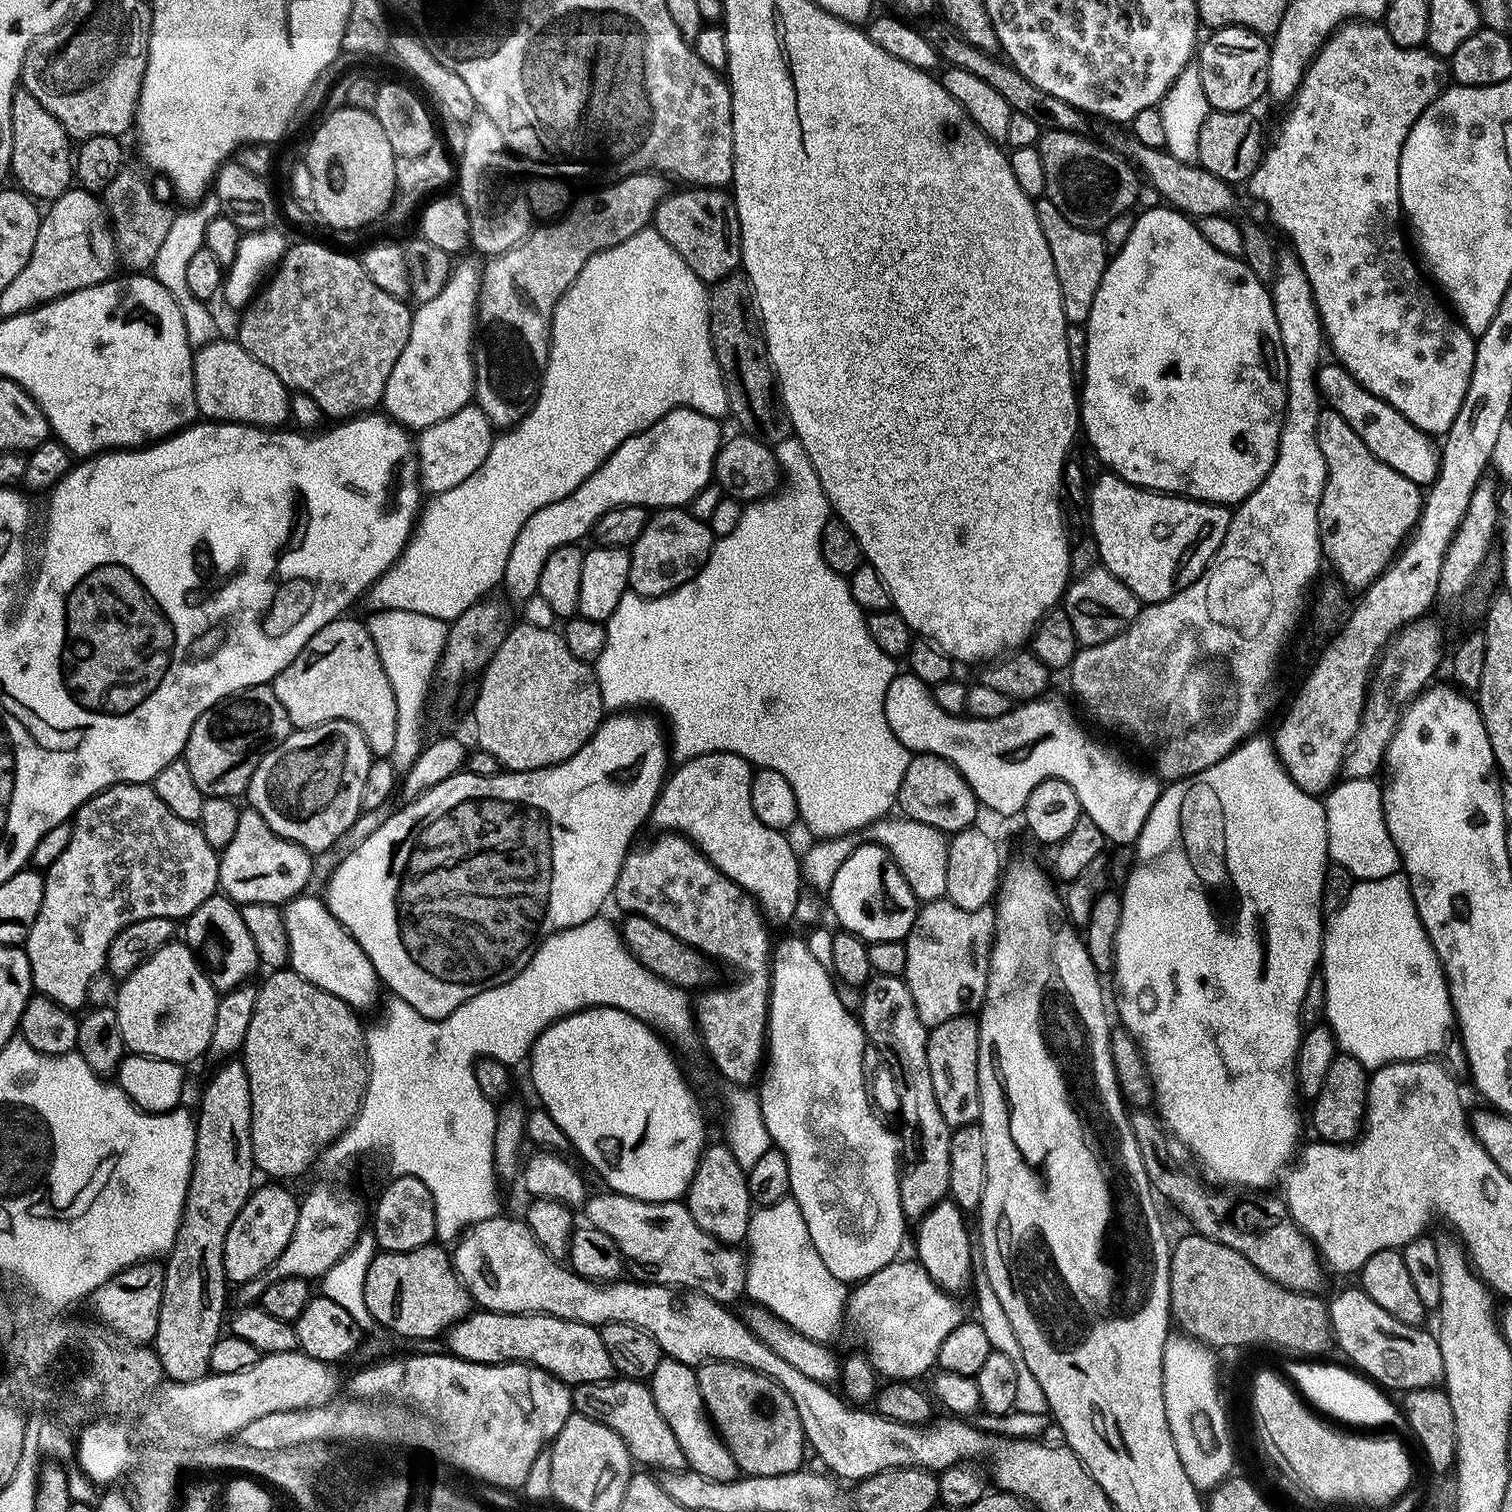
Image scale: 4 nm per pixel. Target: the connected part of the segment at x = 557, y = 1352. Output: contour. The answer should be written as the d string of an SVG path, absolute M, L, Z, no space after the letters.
M476 1310L458 1321L453 1328L448 1329L447 1340L447 1351L460 1360L475 1364L515 1364L517 1362L532 1364L535 1368L546 1370L551 1376L563 1380L569 1386L611 1380L614 1376L610 1354L606 1354L606 1346L602 1346L600 1328L591 1324L579 1324L577 1320L563 1320L557 1316L543 1314Z

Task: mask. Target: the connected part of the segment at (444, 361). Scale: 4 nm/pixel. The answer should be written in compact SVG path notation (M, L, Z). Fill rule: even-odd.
M459 261L438 298L430 298L413 311L406 350L398 354L398 362L390 370L382 401L383 411L403 428L423 430L469 407L476 386L474 329L478 324L481 275L479 263Z

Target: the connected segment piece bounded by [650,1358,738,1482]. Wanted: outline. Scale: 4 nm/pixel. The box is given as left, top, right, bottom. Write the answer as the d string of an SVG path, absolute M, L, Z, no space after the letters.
M661 1359L658 1370L654 1370L650 1377L650 1387L654 1402L658 1406L658 1414L662 1414L662 1418L666 1418L666 1426L674 1430L674 1438L678 1438L678 1446L682 1446L682 1454L686 1458L688 1468L714 1482L737 1479L738 1469L734 1458L720 1439L698 1390L696 1368L677 1360Z

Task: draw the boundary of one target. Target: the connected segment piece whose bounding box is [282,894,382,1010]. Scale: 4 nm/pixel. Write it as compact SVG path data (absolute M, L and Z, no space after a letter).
M301 894L296 899L289 900L282 908L288 935L288 964L291 971L306 978L306 982L334 994L352 1008L363 1010L363 1008L374 1007L376 999L380 996L380 988L382 992L382 981L380 975L374 970L370 958L364 953L360 943L347 932L344 925L336 921L336 915L330 911L327 903L321 897L319 900L316 896L308 895Z

